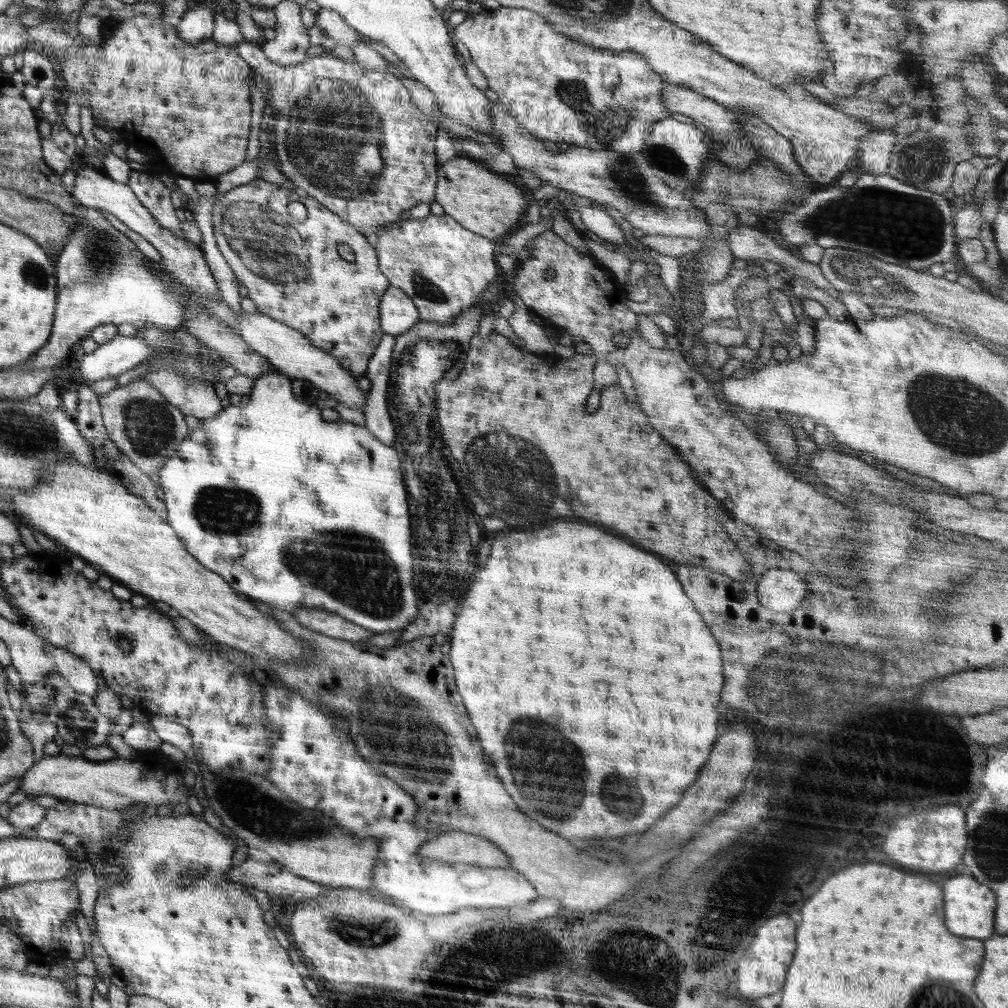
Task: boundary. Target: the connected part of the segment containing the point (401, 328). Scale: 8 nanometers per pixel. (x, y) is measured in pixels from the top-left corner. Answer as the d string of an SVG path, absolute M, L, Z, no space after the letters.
M390 286L380 300L379 321L383 334L397 337L408 332L420 317L414 302L402 290Z

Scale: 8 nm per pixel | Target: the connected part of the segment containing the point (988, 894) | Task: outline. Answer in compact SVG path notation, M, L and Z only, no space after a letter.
M954 876L944 884L944 900L946 900L946 928L956 936L980 938L986 940L994 934L994 910L996 910L996 896L988 886L982 886L970 876Z

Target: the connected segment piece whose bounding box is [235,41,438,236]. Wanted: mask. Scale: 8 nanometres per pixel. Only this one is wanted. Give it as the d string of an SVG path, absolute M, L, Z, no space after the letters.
M242 41L235 46L237 53L251 66L256 72L265 86L269 86L269 97L267 105L272 106L273 114L276 115L274 126L270 128L272 133L272 147L275 153L277 165L286 178L293 182L296 187L300 187L307 192L307 196L314 197L321 205L328 210L337 214L342 221L355 228L356 231L367 236L376 233L384 226L396 224L400 220L400 214L405 210L410 210L413 206L420 202L431 204L435 202L436 185L437 185L437 169L436 155L434 153L434 144L437 125L427 117L416 104L410 99L410 91L402 84L401 80L394 77L390 72L385 70L370 70L361 66L359 62L337 54L332 55L329 52L319 56L306 58L300 64L290 66L280 66L274 64L264 54L263 48L259 43L247 43Z

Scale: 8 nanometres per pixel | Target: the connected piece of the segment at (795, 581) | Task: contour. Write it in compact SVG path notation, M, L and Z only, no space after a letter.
M770 569L758 581L758 602L764 608L777 613L792 612L800 608L801 602L806 598L806 595L812 595L808 592L808 585L802 580L801 576L798 576L791 570Z

